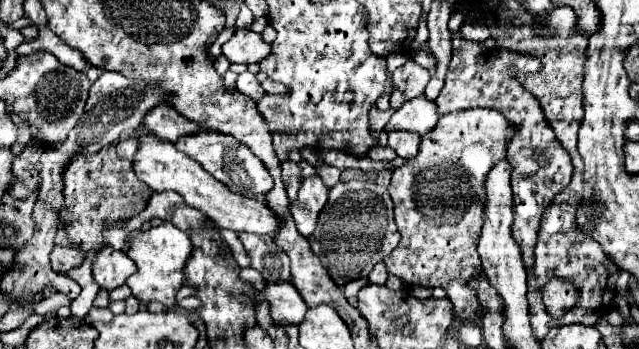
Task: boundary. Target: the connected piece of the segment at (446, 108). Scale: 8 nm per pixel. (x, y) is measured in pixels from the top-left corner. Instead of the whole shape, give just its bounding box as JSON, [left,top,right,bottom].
[436,32,572,266]

